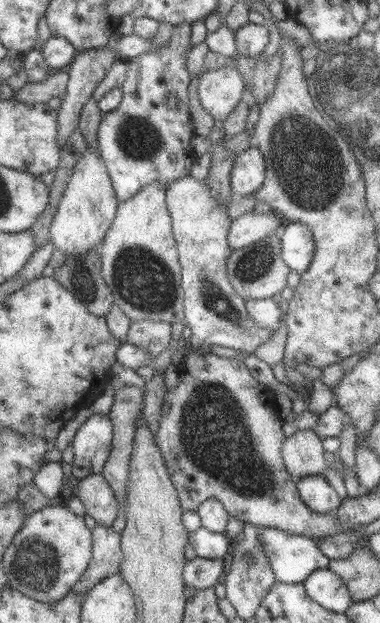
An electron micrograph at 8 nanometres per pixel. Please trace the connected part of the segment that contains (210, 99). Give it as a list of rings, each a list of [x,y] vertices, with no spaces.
[[[233,65],[205,71],[198,82],[200,102],[215,120],[224,122],[241,98],[247,96],[245,82]]]

